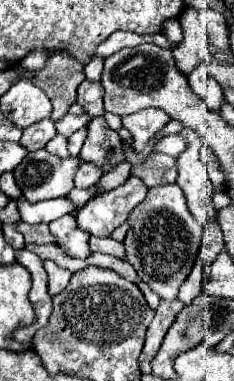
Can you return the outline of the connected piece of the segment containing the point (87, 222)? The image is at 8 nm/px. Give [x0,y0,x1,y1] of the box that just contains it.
[77,146,149,238]

